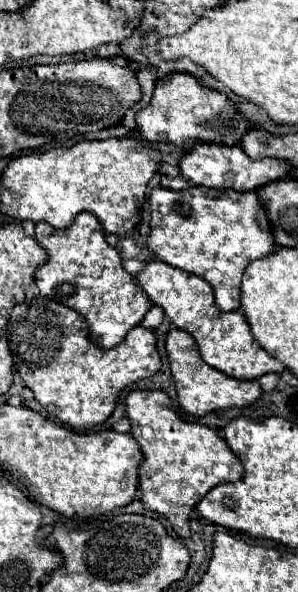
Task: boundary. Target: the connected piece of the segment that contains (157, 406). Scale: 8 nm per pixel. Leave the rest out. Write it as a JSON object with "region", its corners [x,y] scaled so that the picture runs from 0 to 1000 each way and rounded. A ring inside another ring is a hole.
{"region":[[[443,659],[423,669],[423,699],[443,713],[443,736],[477,757],[483,780],[470,784],[470,828],[477,828],[477,851],[564,875],[564,882],[584,889],[591,902],[611,909],[638,905],[638,865],[651,855],[711,828],[718,821],[745,814],[792,814],[819,804],[819,787],[792,774],[792,767],[765,757],[758,743],[711,723],[671,716],[671,713],[631,713],[617,709],[584,689],[557,662],[544,659]]]}

